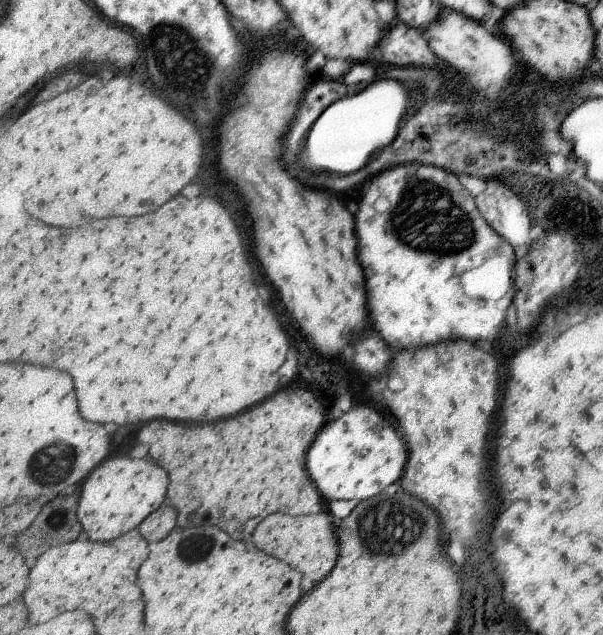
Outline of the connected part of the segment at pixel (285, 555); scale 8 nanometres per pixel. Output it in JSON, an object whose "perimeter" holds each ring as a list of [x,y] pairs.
{"perimeter":[[[328,512],[317,514],[289,515],[274,513],[264,518],[254,530],[254,545],[310,576],[314,582],[322,582],[335,568],[339,560],[339,540],[336,540],[332,517]]]}

